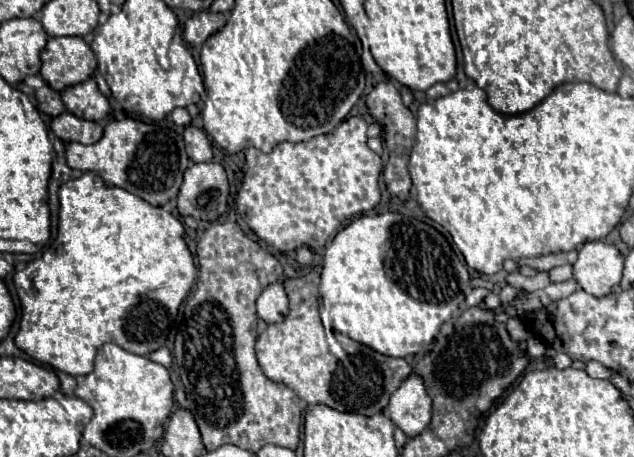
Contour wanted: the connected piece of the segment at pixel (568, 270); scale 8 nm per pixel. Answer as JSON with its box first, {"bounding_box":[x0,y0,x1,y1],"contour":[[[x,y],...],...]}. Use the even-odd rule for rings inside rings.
{"bounding_box":[550,266,572,282],"contour":[[[558,266],[558,268],[550,270],[552,282],[562,282],[562,280],[570,280],[570,278],[572,278],[572,266]]]}

